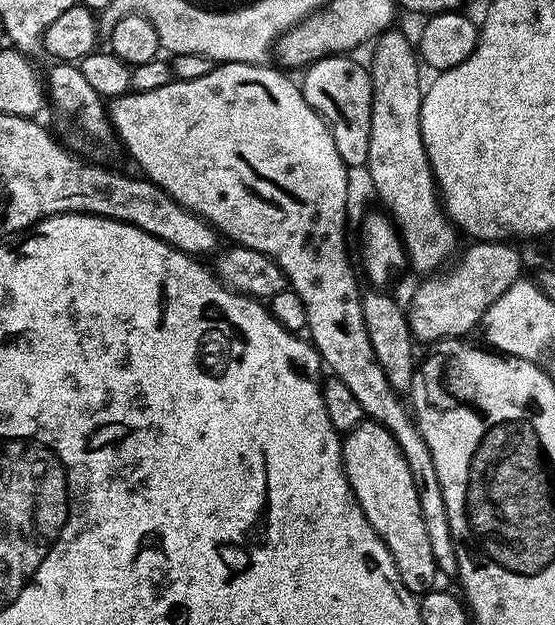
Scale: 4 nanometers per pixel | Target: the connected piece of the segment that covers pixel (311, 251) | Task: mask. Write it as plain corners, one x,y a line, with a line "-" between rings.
222,63
217,65
206,77
194,77
194,81
182,81
176,79
173,82
162,85
162,89
150,89
150,93
132,91
127,95
119,95
110,103
110,122
115,134
120,134
126,150
132,154
132,159
141,167
143,178
151,183
157,183
161,189
174,197
186,209
190,209
196,215
200,215
221,236
224,235
233,244
250,249
258,249
258,253
266,253
266,257
274,260
286,273
288,286
298,297
302,297
302,305
306,309
307,338
321,357
323,366
328,367
335,378
342,381
342,385
350,388
350,393
358,397
365,416
373,423
380,423
392,434
394,441
398,441
398,449
402,449
402,457
406,457
406,465
410,465
410,473
414,477
414,485
418,493
418,501
422,509
422,521
426,521
426,537
430,537
430,549
434,553
434,561
441,572
455,576
459,572
458,553
456,542
452,539
450,529
450,517
446,513
446,501
443,497
442,485
439,481
438,469
435,468
434,453
430,451
430,445
426,443
426,437
422,437
420,428
410,410
409,404
404,403
401,396
386,379
386,373
382,373
382,365
378,365
378,357
374,357
374,345
370,345
370,337
366,333
366,321
362,321
362,287
356,284
356,275
352,272
352,263
348,260
348,243
344,240
344,222
348,219
348,175
350,168
344,164
338,153
338,145
334,145
334,137
330,129
324,124
324,119
306,101
301,84
291,79
291,74
277,69
275,66
261,65
258,63

